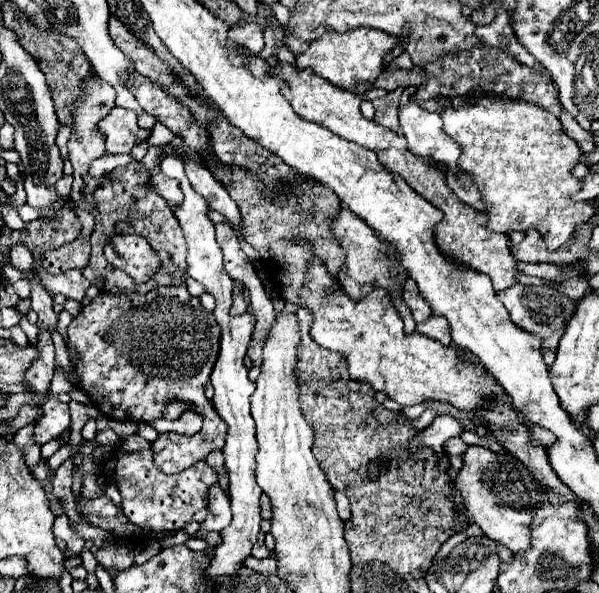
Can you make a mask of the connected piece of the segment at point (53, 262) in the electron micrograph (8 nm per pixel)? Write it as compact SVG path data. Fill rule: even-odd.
M74 208L80 224L82 224L82 232L80 236L70 242L70 244L64 244L62 248L56 248L56 250L50 250L42 256L42 266L50 272L50 274L60 274L64 270L70 270L70 268L78 268L82 270L86 264L88 264L88 258L90 258L90 234L92 234L92 228L94 228L94 218L84 212L84 210L78 210Z

